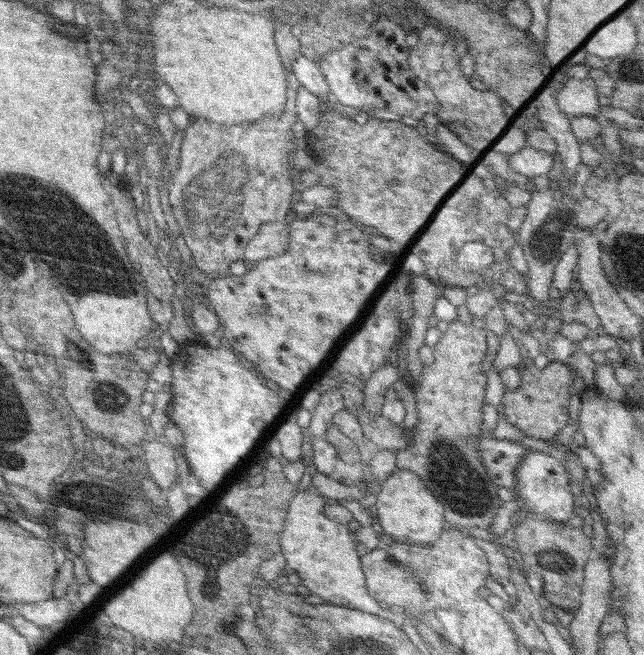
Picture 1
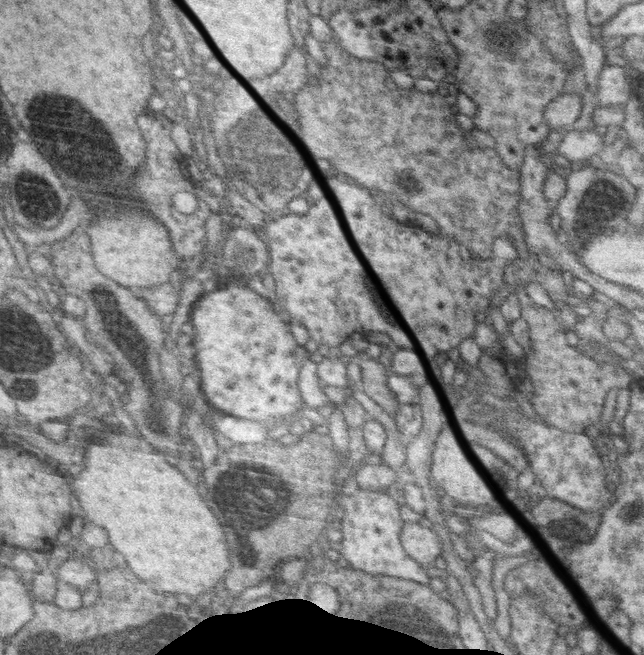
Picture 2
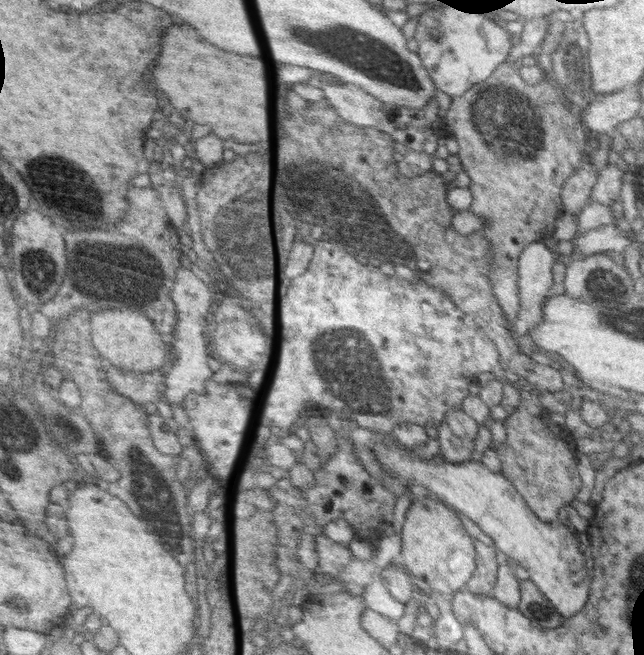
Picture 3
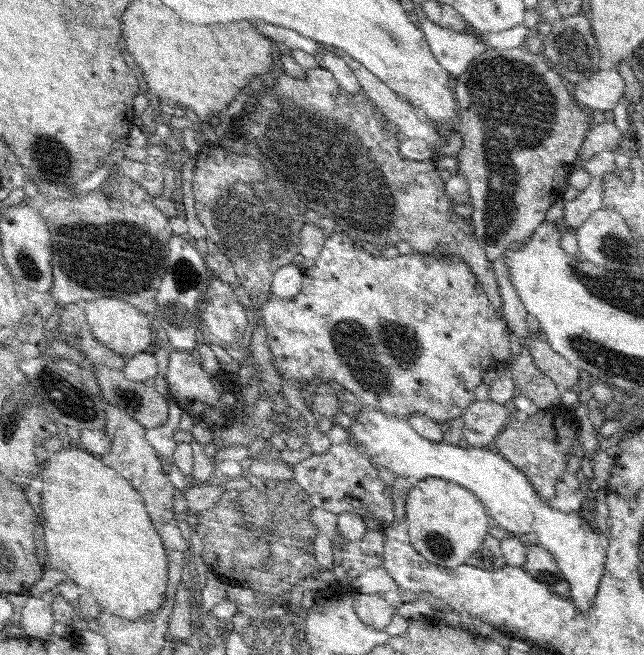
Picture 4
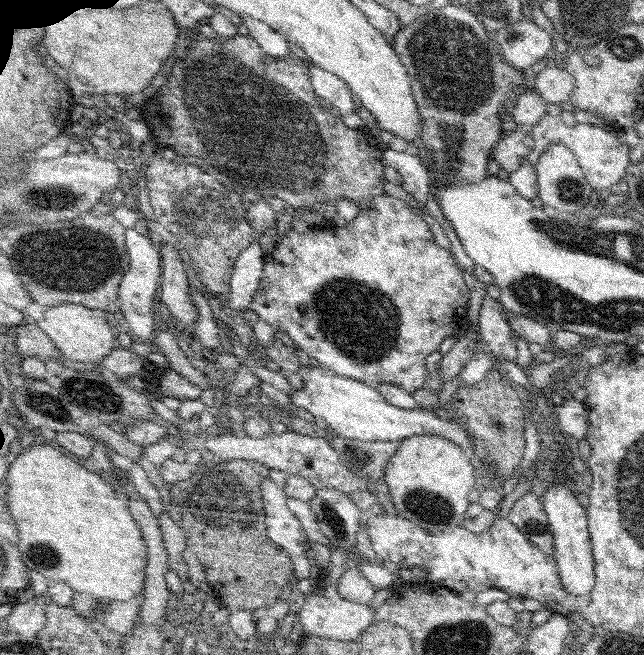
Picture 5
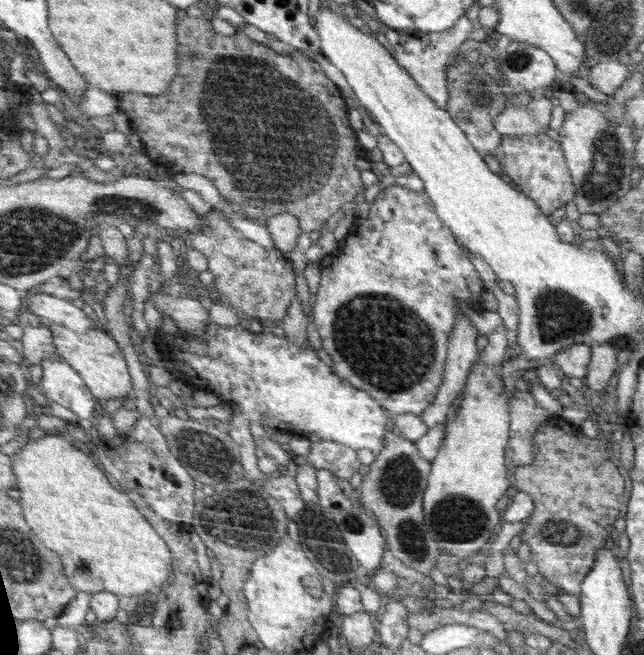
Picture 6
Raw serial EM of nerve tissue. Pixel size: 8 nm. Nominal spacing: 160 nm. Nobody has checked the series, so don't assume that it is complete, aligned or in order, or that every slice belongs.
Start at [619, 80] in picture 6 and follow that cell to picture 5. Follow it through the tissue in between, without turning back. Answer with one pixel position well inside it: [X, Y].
[556, 85]

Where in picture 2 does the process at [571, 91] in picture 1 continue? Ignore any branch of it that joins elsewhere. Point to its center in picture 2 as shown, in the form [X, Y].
[613, 89]

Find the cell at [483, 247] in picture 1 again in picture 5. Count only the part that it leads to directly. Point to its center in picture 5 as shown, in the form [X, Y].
[373, 301]

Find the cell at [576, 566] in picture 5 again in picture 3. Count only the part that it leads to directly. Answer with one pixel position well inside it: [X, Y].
[552, 558]

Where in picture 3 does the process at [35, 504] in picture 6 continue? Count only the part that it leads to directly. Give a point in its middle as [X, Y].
[116, 564]

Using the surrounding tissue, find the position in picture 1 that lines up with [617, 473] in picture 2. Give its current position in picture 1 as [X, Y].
[586, 499]

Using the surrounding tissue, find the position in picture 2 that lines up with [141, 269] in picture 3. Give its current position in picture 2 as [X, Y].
[144, 198]

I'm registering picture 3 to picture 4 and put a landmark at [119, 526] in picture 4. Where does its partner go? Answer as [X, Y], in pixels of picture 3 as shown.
[135, 557]

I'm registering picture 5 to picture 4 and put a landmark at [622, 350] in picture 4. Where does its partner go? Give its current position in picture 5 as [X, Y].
[584, 293]

